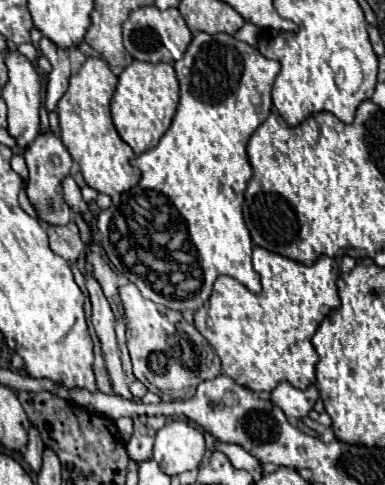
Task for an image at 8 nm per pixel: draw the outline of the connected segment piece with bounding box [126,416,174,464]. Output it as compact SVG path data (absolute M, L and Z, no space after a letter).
M150 416L133 419L134 434L126 444L126 450L136 464L152 458L152 444L154 444L156 432L173 418L173 416Z

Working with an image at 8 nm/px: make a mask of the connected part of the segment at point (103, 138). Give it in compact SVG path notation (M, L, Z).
M88 58L80 72L70 78L70 86L58 102L58 118L62 142L74 162L78 162L84 182L100 194L122 194L138 184L140 170L132 164L136 154L118 136L110 118L110 98L116 90L118 78L110 72L102 58Z

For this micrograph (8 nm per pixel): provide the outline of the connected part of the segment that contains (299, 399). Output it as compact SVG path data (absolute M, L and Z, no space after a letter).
M280 382L272 392L272 402L288 414L288 418L304 418L314 408L314 402L318 398L316 384L308 386L306 390L298 390L288 382Z

